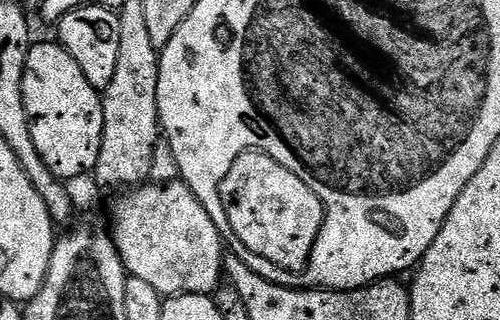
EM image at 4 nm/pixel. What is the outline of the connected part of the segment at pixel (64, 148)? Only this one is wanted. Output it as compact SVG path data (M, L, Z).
M34 41L29 47L25 75L23 76L23 104L27 108L31 140L35 140L35 148L39 148L39 156L43 156L43 164L51 168L51 172L62 180L81 178L85 173L96 171L99 160L99 148L103 136L102 95L83 76L83 68L71 60L71 56L56 41Z

